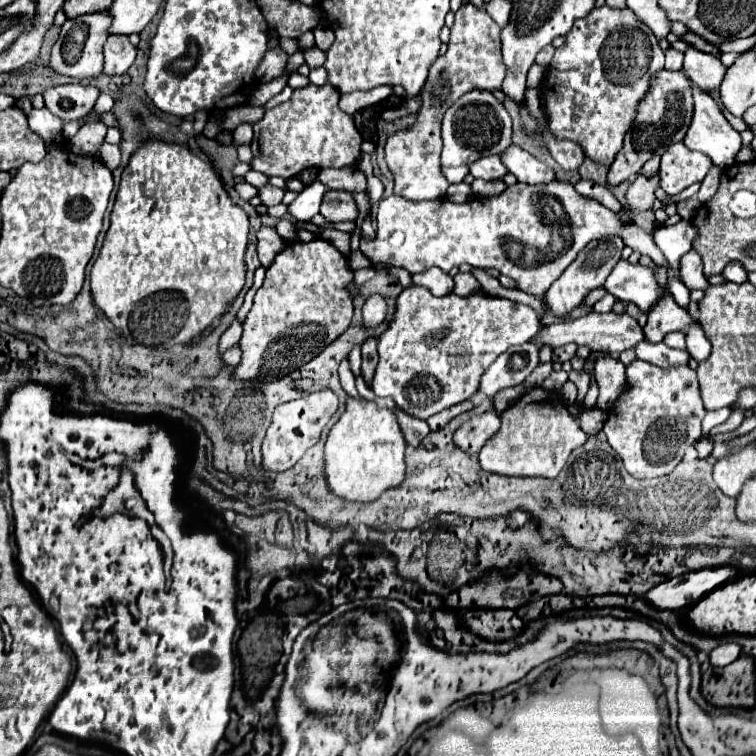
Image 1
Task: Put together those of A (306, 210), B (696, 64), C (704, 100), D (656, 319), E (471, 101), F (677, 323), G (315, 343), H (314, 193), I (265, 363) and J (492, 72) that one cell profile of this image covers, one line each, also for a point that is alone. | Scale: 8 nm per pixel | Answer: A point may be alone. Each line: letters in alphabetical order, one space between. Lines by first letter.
A H
B
C
D F
E
G I
J

